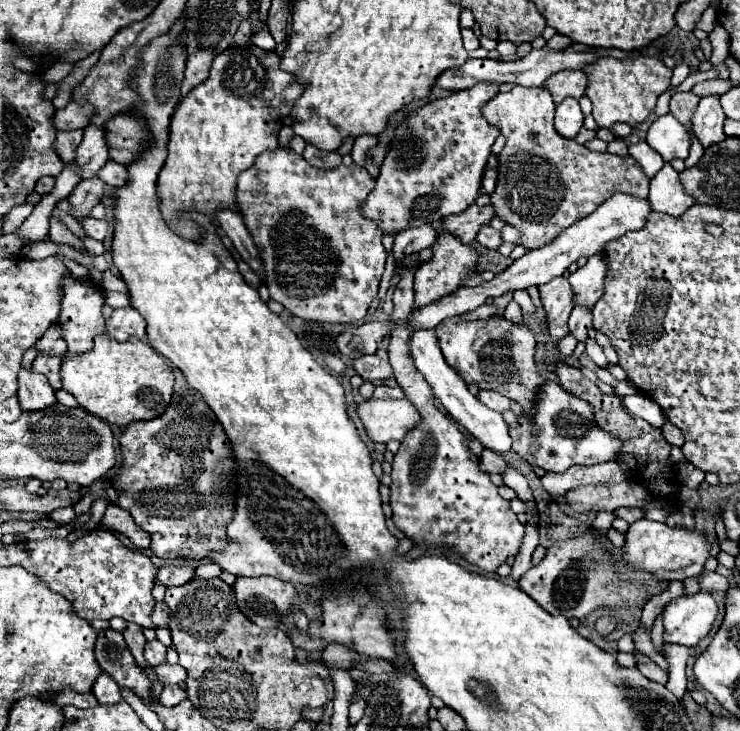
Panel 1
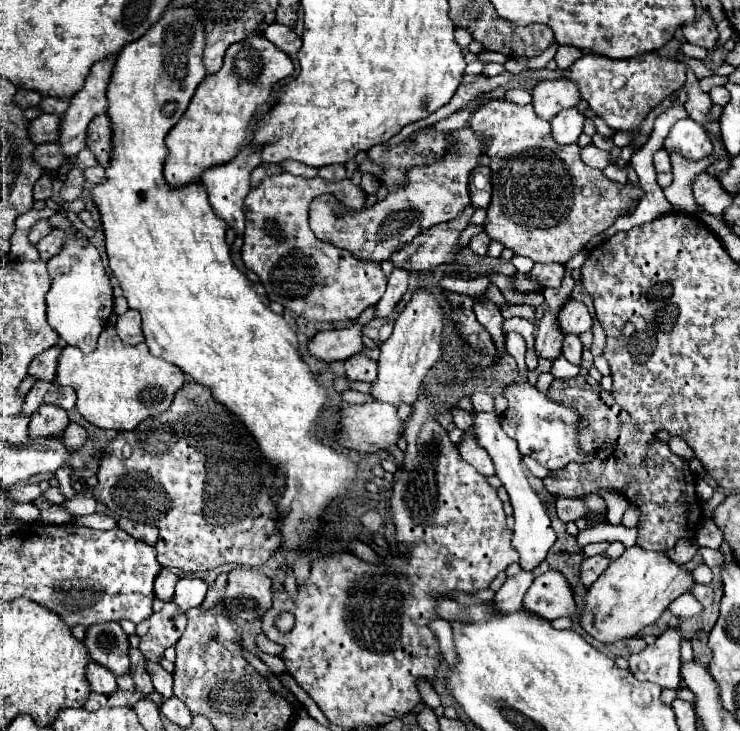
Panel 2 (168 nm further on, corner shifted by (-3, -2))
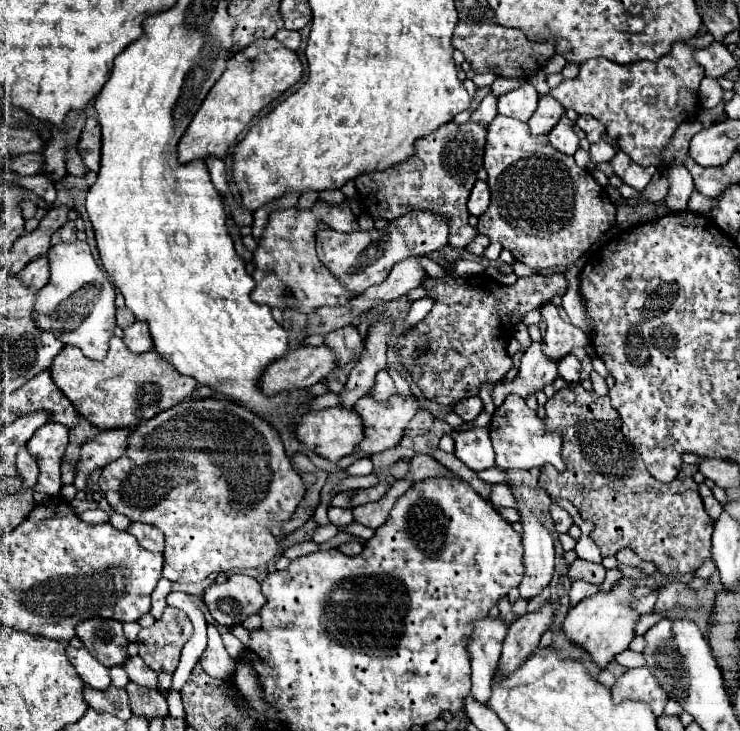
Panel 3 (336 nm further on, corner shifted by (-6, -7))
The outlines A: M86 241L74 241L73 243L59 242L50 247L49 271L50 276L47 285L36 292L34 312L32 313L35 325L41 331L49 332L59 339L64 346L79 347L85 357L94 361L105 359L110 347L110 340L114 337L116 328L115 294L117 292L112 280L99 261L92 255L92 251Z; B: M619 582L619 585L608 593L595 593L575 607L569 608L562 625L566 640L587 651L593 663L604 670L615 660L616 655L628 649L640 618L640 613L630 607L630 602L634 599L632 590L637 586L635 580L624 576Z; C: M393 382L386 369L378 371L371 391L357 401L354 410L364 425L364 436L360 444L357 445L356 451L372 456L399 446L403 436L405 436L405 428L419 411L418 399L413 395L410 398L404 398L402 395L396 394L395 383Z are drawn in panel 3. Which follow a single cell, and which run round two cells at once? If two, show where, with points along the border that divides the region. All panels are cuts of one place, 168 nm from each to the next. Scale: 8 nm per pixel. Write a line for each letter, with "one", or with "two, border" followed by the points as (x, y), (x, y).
A: one
B: one
C: two, border (395, 394), (393, 393), (385, 401), (377, 401), (372, 396), (367, 395)

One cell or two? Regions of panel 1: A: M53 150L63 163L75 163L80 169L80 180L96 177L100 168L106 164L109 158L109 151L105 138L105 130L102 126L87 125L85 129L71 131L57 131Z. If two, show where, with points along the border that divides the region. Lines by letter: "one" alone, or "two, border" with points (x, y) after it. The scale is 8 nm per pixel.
A: two, border (84, 129), (82, 138), (75, 151), (74, 162)

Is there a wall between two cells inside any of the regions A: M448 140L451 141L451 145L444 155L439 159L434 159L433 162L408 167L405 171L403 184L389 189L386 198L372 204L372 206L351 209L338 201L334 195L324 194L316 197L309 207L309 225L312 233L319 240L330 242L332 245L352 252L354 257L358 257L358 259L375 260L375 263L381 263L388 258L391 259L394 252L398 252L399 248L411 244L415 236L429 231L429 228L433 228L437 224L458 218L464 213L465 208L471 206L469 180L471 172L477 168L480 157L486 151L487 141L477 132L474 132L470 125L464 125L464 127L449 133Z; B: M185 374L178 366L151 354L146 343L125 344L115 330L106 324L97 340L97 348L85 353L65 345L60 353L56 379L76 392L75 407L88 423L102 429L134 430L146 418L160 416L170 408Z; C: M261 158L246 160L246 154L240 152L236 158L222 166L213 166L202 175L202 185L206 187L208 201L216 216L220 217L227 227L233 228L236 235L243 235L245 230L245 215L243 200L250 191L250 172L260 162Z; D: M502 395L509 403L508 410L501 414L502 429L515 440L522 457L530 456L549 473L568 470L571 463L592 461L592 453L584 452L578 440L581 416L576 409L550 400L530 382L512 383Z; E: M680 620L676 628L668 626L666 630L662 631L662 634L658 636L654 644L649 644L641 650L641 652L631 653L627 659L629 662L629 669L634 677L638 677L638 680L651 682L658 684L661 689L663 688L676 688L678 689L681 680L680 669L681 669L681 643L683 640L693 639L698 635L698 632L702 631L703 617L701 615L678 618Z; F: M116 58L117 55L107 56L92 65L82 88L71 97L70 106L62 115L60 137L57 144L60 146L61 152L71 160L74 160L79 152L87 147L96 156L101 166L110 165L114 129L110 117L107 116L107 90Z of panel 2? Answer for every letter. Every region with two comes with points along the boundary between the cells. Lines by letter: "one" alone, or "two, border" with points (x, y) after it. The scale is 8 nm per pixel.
A: one
B: one
C: one
D: one
E: one
F: two, border (106, 113), (100, 113), (88, 125), (85, 138), (87, 146)

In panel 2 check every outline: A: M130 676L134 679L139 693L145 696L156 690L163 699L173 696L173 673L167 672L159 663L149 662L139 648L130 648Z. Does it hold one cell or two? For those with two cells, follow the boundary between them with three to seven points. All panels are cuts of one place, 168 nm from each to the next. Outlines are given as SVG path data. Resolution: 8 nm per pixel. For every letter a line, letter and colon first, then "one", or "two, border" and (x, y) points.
A: two, border (146, 660), (145, 670), (155, 689)

